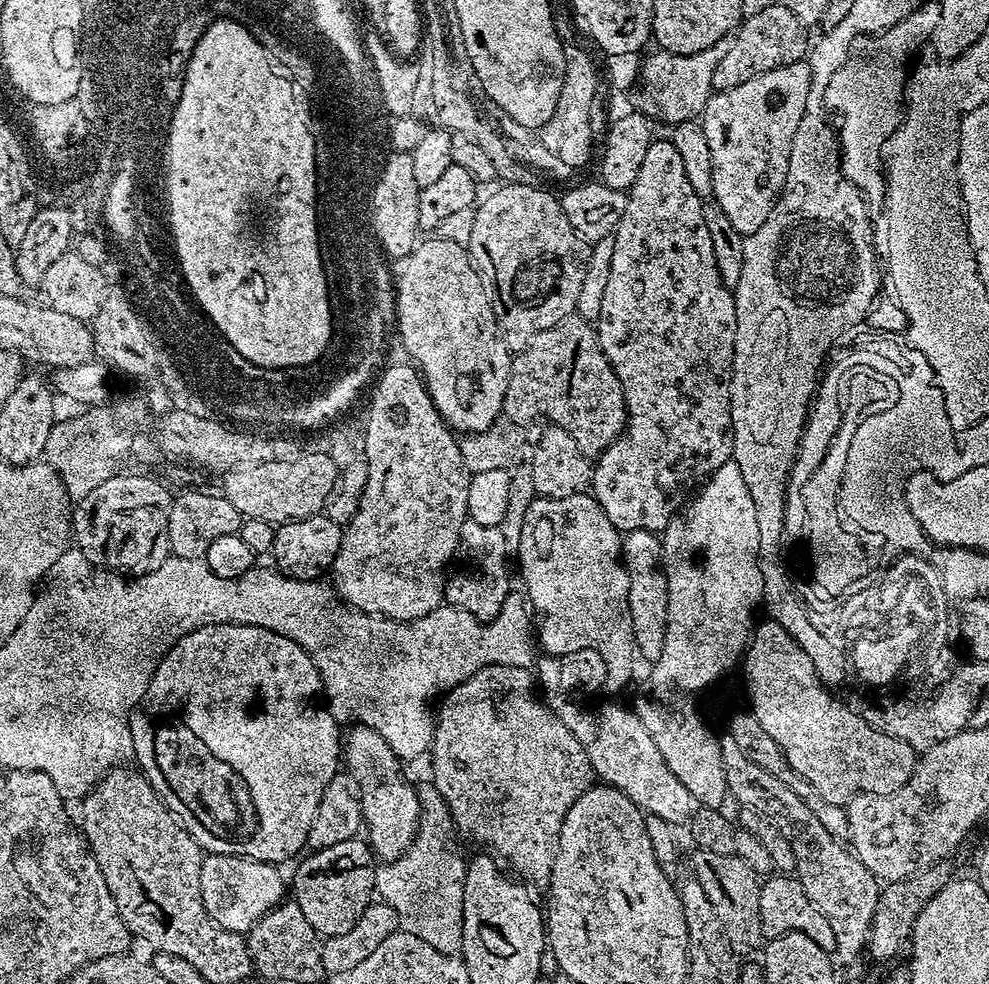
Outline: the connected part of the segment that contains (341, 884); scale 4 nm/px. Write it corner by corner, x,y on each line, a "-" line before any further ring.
351,838
334,842
332,846
318,848
307,853
309,856
301,862
290,876
290,896
302,910
306,922
314,926
314,930
321,936
332,936
334,933
345,932
358,920
366,910
368,904
373,903
376,891
376,870
378,867
377,857
374,855
367,839

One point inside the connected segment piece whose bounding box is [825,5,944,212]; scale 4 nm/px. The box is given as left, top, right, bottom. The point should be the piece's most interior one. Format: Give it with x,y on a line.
876,68

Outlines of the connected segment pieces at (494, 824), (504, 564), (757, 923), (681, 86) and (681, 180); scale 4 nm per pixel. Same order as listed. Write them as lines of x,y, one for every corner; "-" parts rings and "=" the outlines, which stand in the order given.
488,664
484,668
478,669
470,678
466,678
462,683
456,684
443,693
442,699
439,701
439,704
441,703
440,708
438,704
438,711
434,716
430,747
430,757
432,756
432,776
430,776
430,780
442,794
444,801
448,803
452,822
456,825
457,833
461,837
469,836
470,839
485,844
489,848
485,849
499,857
521,881
544,886
552,879
552,867
558,850
558,838
562,830
562,822
566,818
570,806
590,787
588,776
593,775
593,770
586,758
586,750
582,750
582,742
578,742
578,738
574,738
574,734
570,734
570,730
566,730
566,726
562,726
562,722
556,717
555,711
551,707
547,708
532,693
532,680
534,684
534,676
529,669
506,666
505,664
=
472,519
465,520
458,534
456,554
446,573
444,600
482,622
494,619
502,610
502,602
506,602
510,591
508,560
510,554
506,550
506,538
502,538
499,527
482,525
=
696,848
692,856
691,879
698,881
706,898
714,905
714,914
718,914
718,926
726,938
726,946
737,958
748,958
751,952
759,953
766,938
762,934
762,918
758,918
758,894
761,877
742,858
736,855
710,854
710,850
=
715,46
706,48
694,54
674,54
663,50
655,50
647,57
643,57
639,83
644,83
644,92
648,95
650,103
656,107
656,112
665,120
668,126
683,120
695,120
701,115
709,96
714,89
712,79
714,69
722,59
724,48
=
653,139
650,150
646,150
646,158
642,158
638,178
634,178
632,187
627,189
626,195
628,201
624,207
624,213
614,229
614,250
610,258
610,276
606,278
600,317
594,321
594,327
598,342
602,346
602,354
606,354
614,374
618,374
618,382
622,386
624,395
624,405
628,411
628,422
624,426
624,431
599,456
595,457
592,465
590,492
602,506
606,518
610,518
610,522
622,534
630,530
650,530
660,534
672,521
672,517
680,511
689,493
701,481
711,476
714,470
718,470
718,466
722,466
722,462
732,459
730,382
732,381
734,338
736,337
736,298
733,289
725,286
718,274
718,262
714,262
714,246
710,242
710,233
706,231
706,221
702,219
702,198
698,194
694,194
694,186
690,186
690,182
686,178
682,158
678,154
678,150
674,150
671,139

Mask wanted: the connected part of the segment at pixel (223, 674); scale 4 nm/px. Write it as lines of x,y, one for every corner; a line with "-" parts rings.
203,624
201,628
187,632
158,662
150,678
150,686
146,686
130,718
132,754
139,771
144,773
150,786
154,786
164,805
176,815
182,827
194,838
194,842
208,854
248,856
252,860
269,862
288,860
300,847
303,849
307,845
310,822
314,820
322,790
337,775
338,765
342,760
340,728
341,725
332,717
332,711
328,709
322,695
320,675
312,659
308,657
308,652
274,630
245,624

